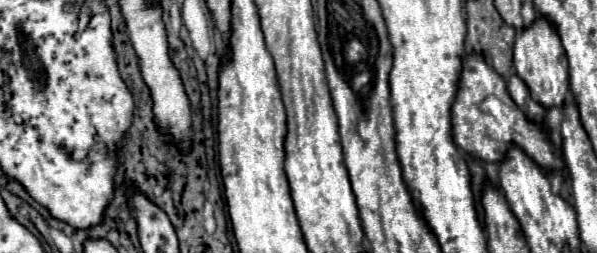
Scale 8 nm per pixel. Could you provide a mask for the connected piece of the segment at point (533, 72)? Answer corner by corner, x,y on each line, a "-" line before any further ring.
537,18
529,28
521,30
515,40
515,56
513,56
515,72
517,76
527,84
529,92
541,106
553,108
563,106
567,94
569,94
569,70
567,70
567,58
565,50
561,46
561,40
553,26
545,18

